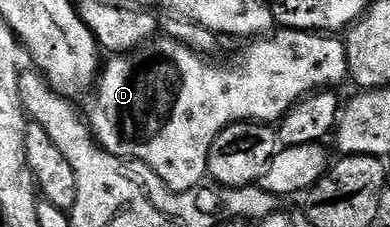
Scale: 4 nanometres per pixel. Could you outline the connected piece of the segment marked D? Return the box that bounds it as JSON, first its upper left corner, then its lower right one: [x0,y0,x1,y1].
[87,28,349,193]

